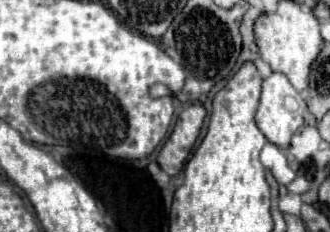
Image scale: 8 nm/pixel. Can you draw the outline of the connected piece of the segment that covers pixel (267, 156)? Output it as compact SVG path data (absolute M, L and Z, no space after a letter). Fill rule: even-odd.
M267 142L267 144L263 146L261 162L263 162L265 168L269 168L269 170L273 172L275 180L277 180L279 184L283 184L283 186L287 186L289 182L293 182L293 178L297 176L297 174L289 168L287 158L285 158L285 154L281 152L281 148L275 146L275 144L271 144L271 142Z

